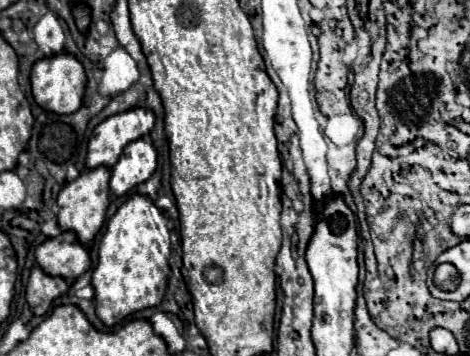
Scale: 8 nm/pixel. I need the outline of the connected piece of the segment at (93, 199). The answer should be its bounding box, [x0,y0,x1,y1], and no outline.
[57,166,111,244]

